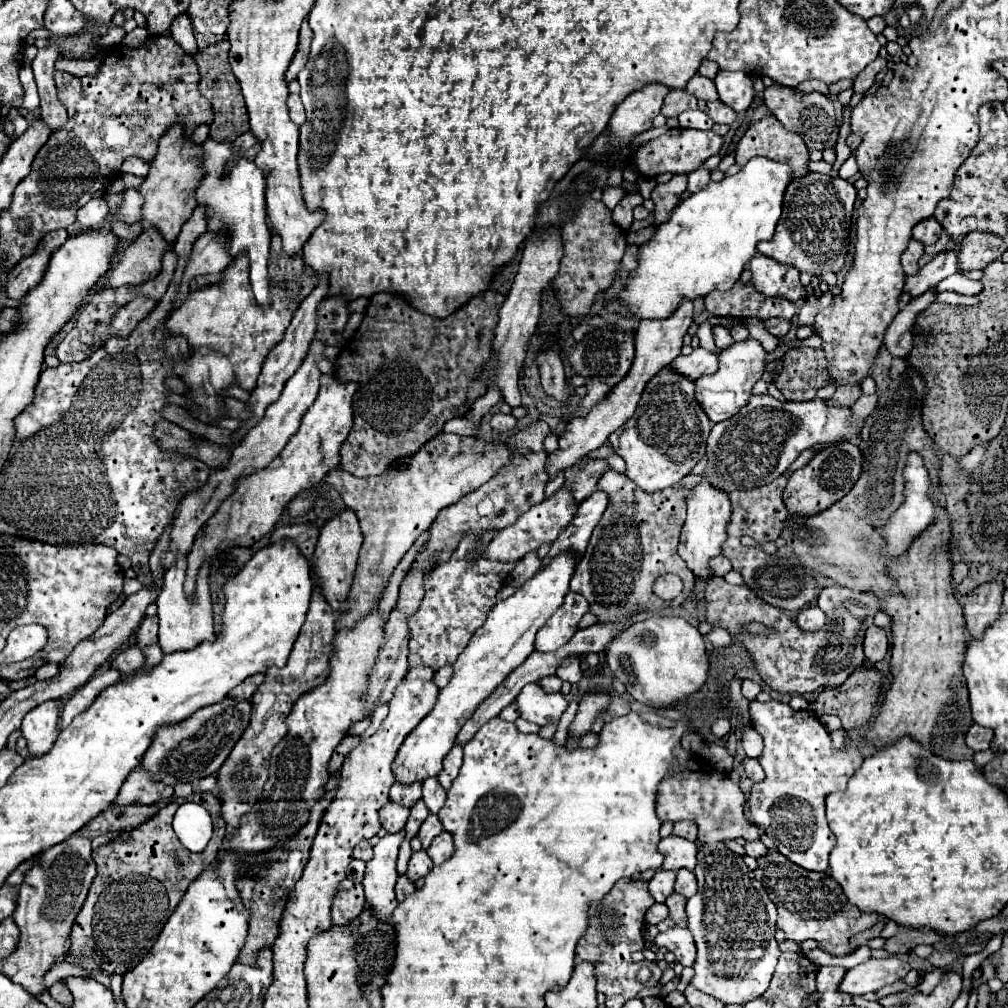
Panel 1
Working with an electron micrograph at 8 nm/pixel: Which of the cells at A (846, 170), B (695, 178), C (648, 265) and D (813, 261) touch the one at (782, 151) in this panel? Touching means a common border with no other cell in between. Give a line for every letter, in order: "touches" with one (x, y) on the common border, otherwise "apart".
A: apart
B: apart
C: touches (772, 159)
D: touches (802, 176)

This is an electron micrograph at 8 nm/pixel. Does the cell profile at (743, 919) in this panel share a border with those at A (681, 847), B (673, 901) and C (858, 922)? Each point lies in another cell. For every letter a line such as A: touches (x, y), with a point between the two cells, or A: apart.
A: touches (695, 860)
B: touches (686, 913)
C: touches (768, 897)

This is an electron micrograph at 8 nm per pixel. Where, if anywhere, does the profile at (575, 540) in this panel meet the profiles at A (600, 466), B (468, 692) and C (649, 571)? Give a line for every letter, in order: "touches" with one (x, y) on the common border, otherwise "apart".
A: touches (588, 496)
B: touches (559, 553)
C: touches (599, 521)

